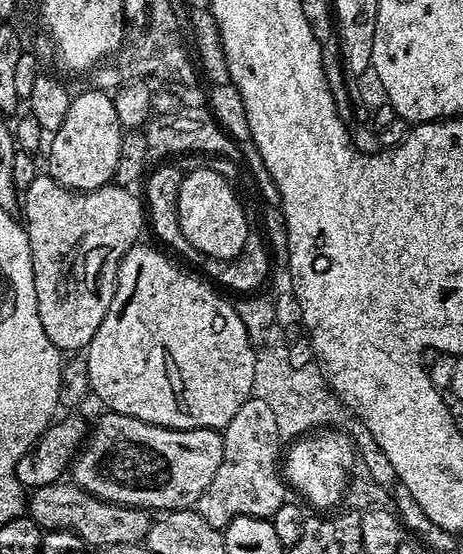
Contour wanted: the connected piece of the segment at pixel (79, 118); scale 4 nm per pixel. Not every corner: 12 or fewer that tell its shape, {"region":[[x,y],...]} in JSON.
{"region":[[74,94],[52,132],[47,174],[106,186],[123,128],[112,94]]}

